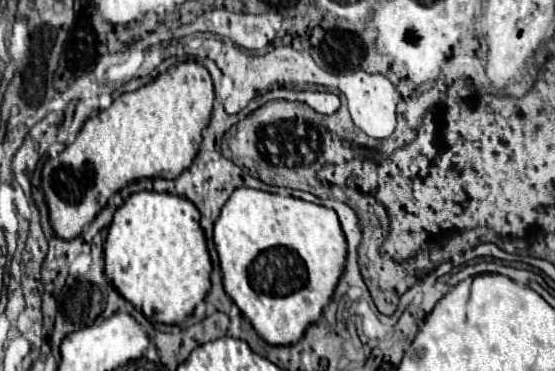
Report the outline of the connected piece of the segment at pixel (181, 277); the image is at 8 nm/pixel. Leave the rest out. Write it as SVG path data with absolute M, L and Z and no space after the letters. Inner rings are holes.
M155 191L133 193L115 211L103 249L105 277L151 321L183 323L211 287L211 257L199 227L199 211L189 199Z

